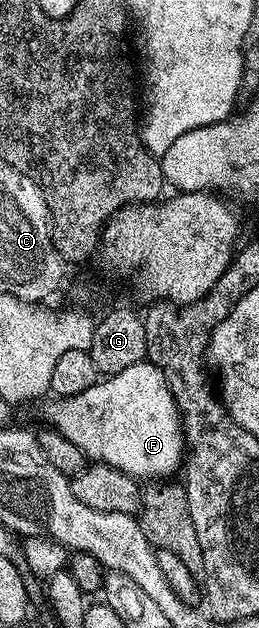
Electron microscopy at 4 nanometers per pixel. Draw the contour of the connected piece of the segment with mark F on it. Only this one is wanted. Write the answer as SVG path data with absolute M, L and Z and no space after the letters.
M147 360L134 364L130 368L122 368L122 372L107 375L103 380L98 380L90 388L86 388L86 392L78 392L74 396L66 396L65 398L57 397L56 402L52 402L44 410L44 418L49 427L58 432L62 432L62 436L66 436L66 440L70 440L74 444L78 444L78 448L82 448L85 459L91 460L93 463L100 463L110 468L118 468L123 474L130 474L137 480L150 480L153 478L171 479L172 474L181 469L182 463L186 457L186 443L183 437L182 423L180 420L179 410L176 407L170 388L166 384L166 376L152 362Z

